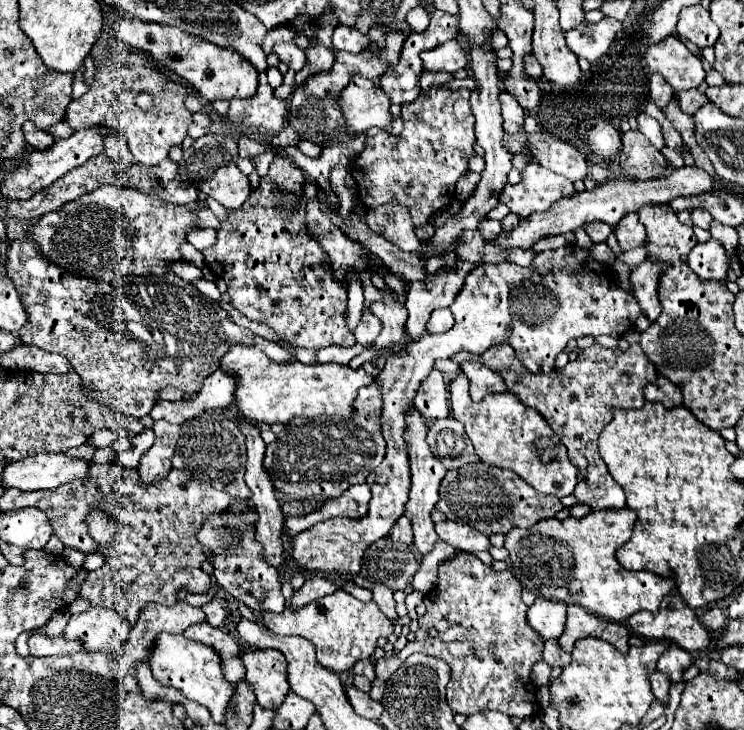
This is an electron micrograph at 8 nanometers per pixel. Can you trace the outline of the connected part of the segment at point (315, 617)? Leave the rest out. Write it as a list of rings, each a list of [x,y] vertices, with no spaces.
[[[343,589],[319,597],[297,611],[287,607],[283,613],[263,613],[263,623],[277,635],[299,635],[309,639],[317,647],[317,661],[337,673],[347,671],[357,661],[373,655],[379,639],[387,639],[393,633],[393,623],[385,613],[381,613],[375,601],[361,603]]]

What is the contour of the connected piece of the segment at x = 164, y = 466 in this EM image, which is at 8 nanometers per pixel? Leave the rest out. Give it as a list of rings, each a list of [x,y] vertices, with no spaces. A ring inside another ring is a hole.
[[[155,421],[155,443],[149,451],[143,453],[139,465],[141,487],[151,487],[155,481],[163,481],[171,471],[171,457],[175,453],[175,445],[181,433],[179,425],[171,425],[167,421]]]

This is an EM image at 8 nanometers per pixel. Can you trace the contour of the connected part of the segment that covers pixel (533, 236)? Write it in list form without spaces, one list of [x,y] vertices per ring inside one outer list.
[[[683,167],[673,171],[667,177],[655,179],[655,181],[629,181],[629,179],[611,179],[603,185],[597,185],[593,191],[583,191],[575,193],[575,197],[565,197],[563,201],[557,201],[551,205],[551,209],[543,213],[531,213],[523,221],[519,221],[509,233],[501,231],[497,239],[489,241],[493,245],[499,245],[503,249],[531,249],[539,239],[549,237],[549,235],[559,235],[559,233],[569,233],[579,229],[587,221],[605,221],[609,225],[617,225],[617,221],[629,213],[629,211],[639,211],[645,205],[653,203],[669,203],[675,197],[691,197],[691,195],[701,195],[707,191],[717,189],[717,181],[707,175],[699,167]]]

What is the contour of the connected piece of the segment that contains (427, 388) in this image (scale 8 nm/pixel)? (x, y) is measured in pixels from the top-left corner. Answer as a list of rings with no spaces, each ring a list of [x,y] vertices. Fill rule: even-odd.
[[[431,369],[431,373],[421,381],[421,387],[417,389],[413,401],[427,421],[435,421],[449,415],[447,387],[443,375],[437,369]]]

